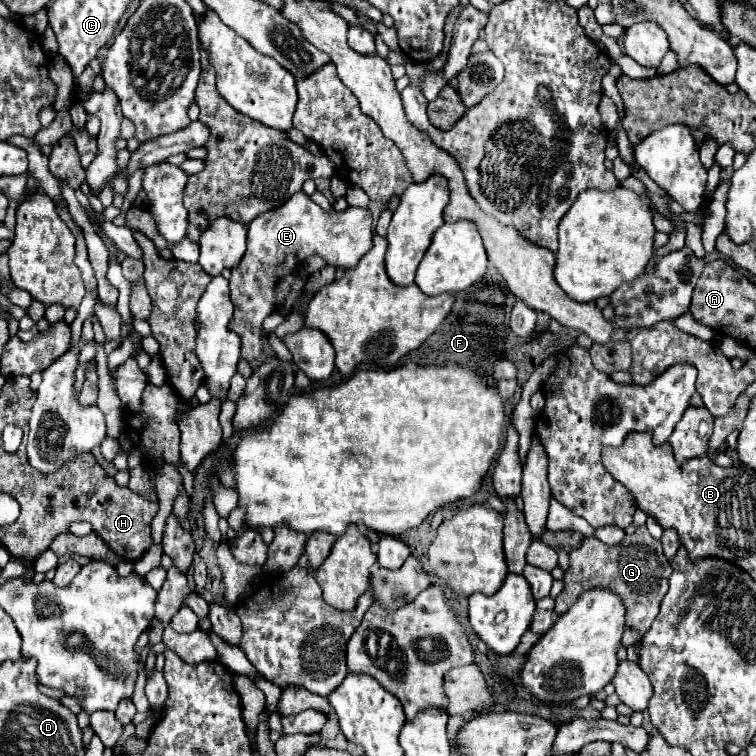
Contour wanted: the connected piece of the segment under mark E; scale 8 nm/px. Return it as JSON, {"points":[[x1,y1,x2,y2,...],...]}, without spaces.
{"points":[[296,192,286,204,254,218,248,224,248,250,230,276,234,318,230,328,242,336,242,358,254,360,262,352,262,320,274,310,278,282,308,256,319,255,338,270,350,270,372,248,372,214,366,208,324,212,306,192]]}

